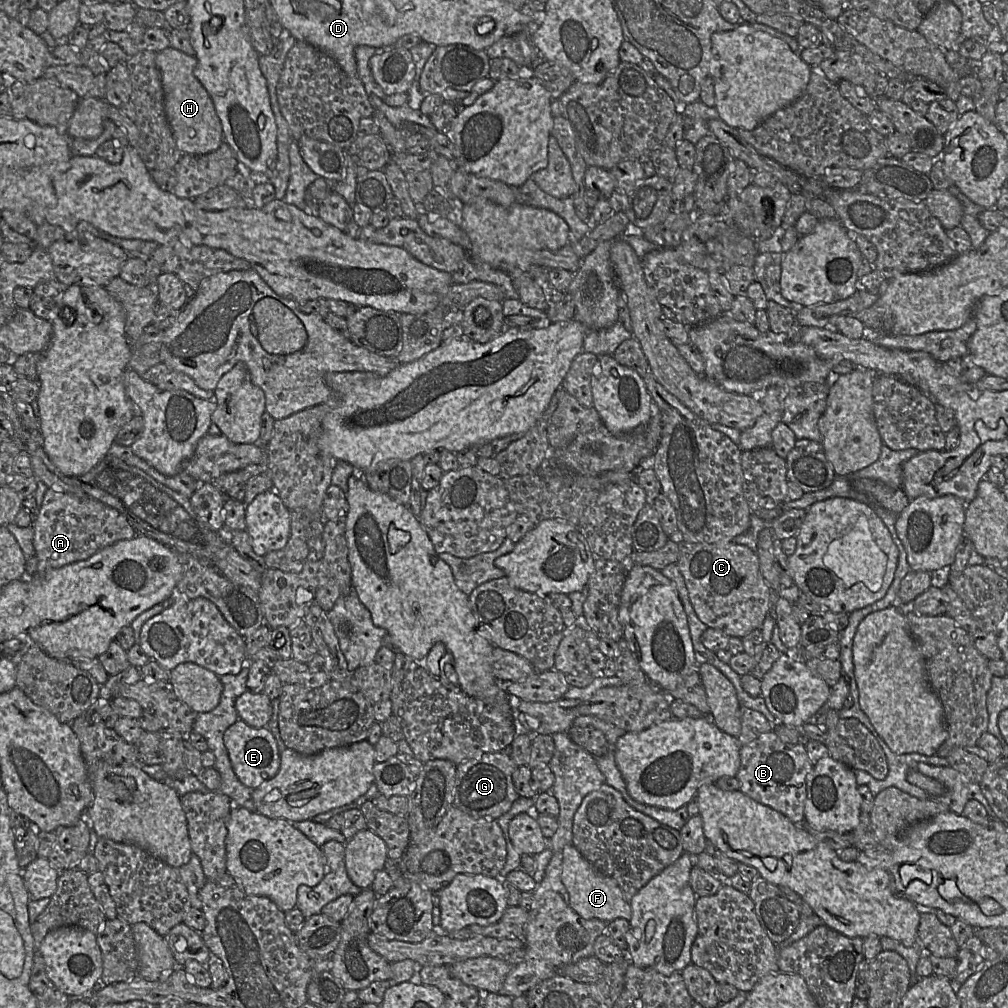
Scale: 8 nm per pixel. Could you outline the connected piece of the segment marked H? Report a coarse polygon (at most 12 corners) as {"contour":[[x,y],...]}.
{"contour":[[157,53],[178,149],[218,149],[222,124],[194,75],[196,57]]}

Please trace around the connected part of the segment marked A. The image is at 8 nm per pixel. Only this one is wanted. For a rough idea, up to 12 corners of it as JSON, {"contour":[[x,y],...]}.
{"contour":[[46,490],[31,527],[35,575],[137,535],[94,498]]}

